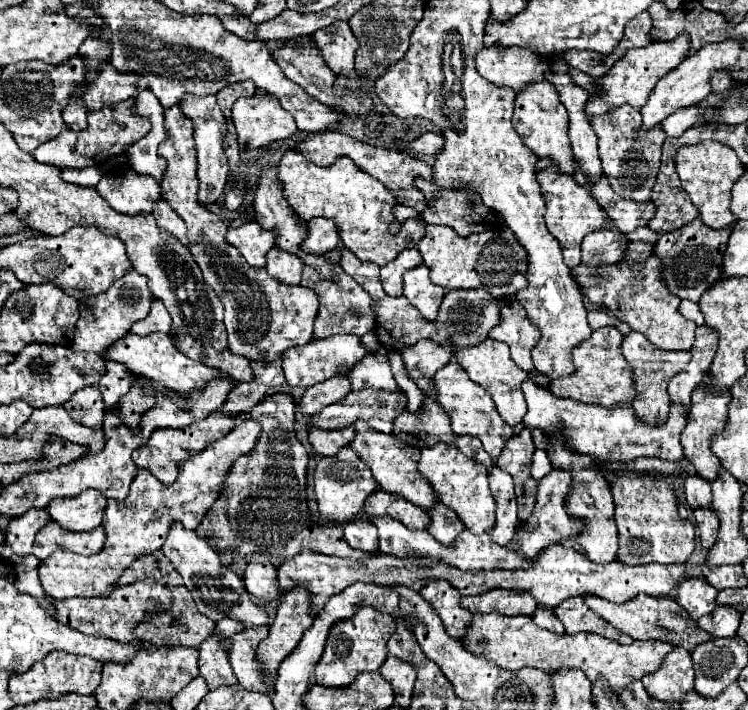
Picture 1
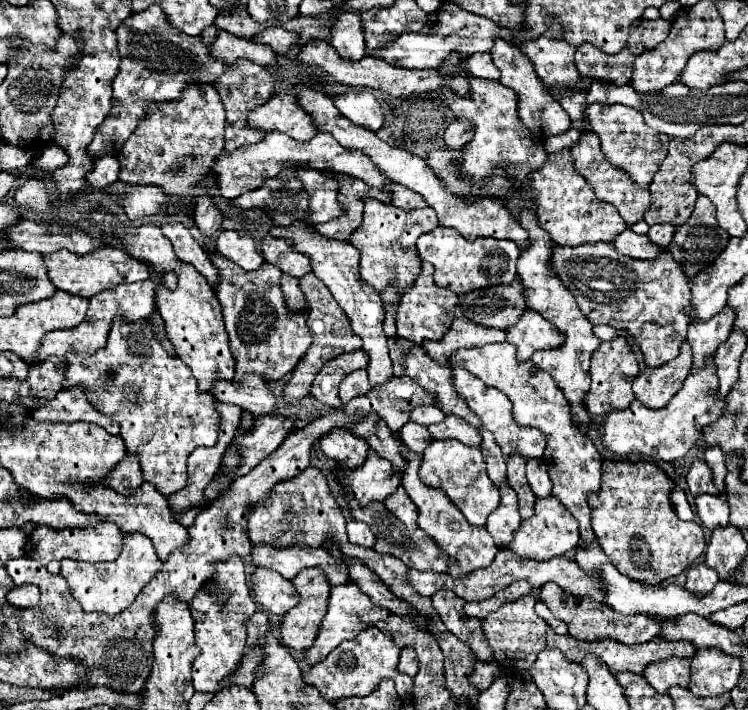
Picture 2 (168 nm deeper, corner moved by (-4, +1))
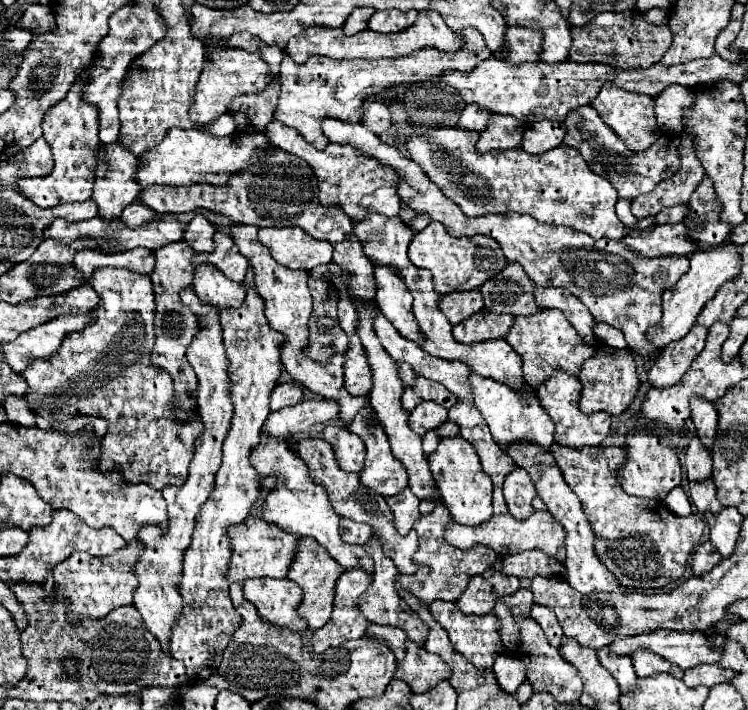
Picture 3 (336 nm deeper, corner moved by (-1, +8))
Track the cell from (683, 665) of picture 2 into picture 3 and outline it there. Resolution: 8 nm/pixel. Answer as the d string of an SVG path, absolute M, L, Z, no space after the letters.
M638 649L630 657L634 661L634 671L638 677L650 677L654 673L670 673L672 677L682 679L682 675L684 675L684 671L678 665L666 661L664 657L656 655L656 653L648 653L646 649Z

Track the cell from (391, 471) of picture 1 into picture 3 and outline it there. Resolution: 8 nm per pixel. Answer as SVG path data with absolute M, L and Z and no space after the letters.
M234 225L230 231L230 237L234 239L236 247L240 253L250 261L250 267L254 271L254 289L256 293L264 299L264 315L270 323L270 327L278 333L284 335L284 345L282 345L282 365L288 371L288 375L306 385L312 393L324 397L324 399L334 399L340 405L340 425L350 425L354 415L368 407L366 397L352 397L344 389L344 377L342 377L342 365L344 357L342 355L332 355L326 361L312 361L310 357L304 357L304 349L308 347L308 319L312 313L312 295L306 285L308 273L306 271L294 271L288 269L280 263L276 263L270 255L270 251L260 245L258 241L258 229L254 225Z

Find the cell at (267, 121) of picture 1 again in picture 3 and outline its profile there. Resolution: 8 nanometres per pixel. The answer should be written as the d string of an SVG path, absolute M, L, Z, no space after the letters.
M462 29L462 31L456 31L456 35L462 39L462 47L456 53L442 53L438 49L422 49L422 51L416 51L416 53L410 53L398 59L388 59L388 61L368 61L368 59L340 59L338 61L338 59L314 55L304 65L300 65L292 61L292 57L284 55L284 61L280 65L282 91L280 91L274 117L282 121L284 125L296 127L300 135L316 149L326 149L328 137L322 131L322 125L320 125L322 119L330 117L330 119L340 119L348 123L360 123L364 115L362 103L366 99L380 95L392 87L438 79L448 71L468 73L480 61L492 55L492 51L484 43L484 37L476 29Z

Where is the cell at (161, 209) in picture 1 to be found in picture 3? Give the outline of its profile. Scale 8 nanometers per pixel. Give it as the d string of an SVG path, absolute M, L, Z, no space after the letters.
M200 265L194 273L194 285L196 295L206 305L212 305L216 313L222 313L230 307L240 307L246 297L244 285L238 285L230 279L226 279L218 269L212 265Z

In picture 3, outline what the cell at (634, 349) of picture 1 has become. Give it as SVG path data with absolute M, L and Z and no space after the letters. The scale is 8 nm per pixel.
M696 323L694 329L684 339L672 341L672 345L668 345L668 349L664 349L656 357L652 369L648 371L650 385L656 389L676 385L682 379L682 375L688 371L694 357L704 349L706 335L708 335L708 327Z

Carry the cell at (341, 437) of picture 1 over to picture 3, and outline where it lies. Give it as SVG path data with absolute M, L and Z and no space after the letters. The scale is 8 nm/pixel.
M326 425L324 439L332 445L340 469L348 473L360 473L360 469L364 469L366 449L360 437L340 425Z

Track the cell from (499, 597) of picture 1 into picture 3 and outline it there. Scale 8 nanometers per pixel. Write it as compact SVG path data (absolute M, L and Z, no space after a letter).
M482 573L480 577L472 577L464 593L456 599L456 605L466 615L485 615L491 612L496 601L504 595L516 593L520 589L520 579L502 577L502 573Z

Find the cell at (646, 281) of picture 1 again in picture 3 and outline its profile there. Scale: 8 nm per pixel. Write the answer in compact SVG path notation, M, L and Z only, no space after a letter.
M324 119L322 121L322 129L324 135L328 135L328 139L332 143L348 143L354 145L356 149L376 157L382 165L390 165L396 171L400 171L400 185L398 185L398 195L400 199L414 211L414 213L426 213L432 221L438 221L444 225L444 229L448 229L448 233L452 233L452 237L464 237L464 235L488 235L494 241L498 241L498 245L504 251L504 257L512 263L520 263L522 269L528 273L528 277L538 285L538 287L564 287L570 293L574 293L576 297L580 297L580 301L588 307L588 311L592 313L592 317L596 317L596 321L608 323L616 329L620 329L626 337L628 349L634 351L636 355L644 357L644 359L656 359L656 347L646 339L646 331L650 325L656 325L662 317L662 293L676 285L676 281L688 271L688 259L684 257L658 257L658 259L646 259L640 257L636 251L628 249L628 245L624 245L622 241L612 241L612 239L592 239L584 233L576 233L572 229L556 229L556 225L540 225L540 221L536 221L534 217L528 215L520 215L520 213L504 213L504 215L484 215L484 217L464 217L462 209L456 207L456 203L452 203L428 177L426 173L422 173L422 169L412 161L400 155L400 151L396 147L390 147L386 143L382 143L378 139L378 135L374 135L368 127L360 125L360 123L346 123L346 121L338 121L338 119Z

